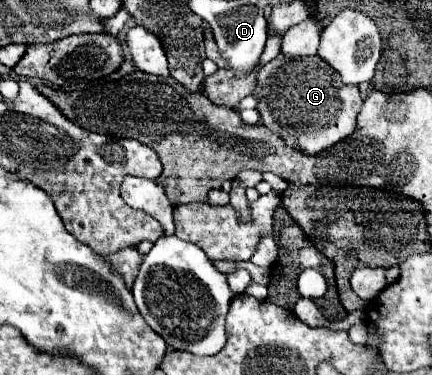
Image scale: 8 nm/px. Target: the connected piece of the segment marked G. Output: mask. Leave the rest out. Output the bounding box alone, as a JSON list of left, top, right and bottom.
[255,54,363,156]

